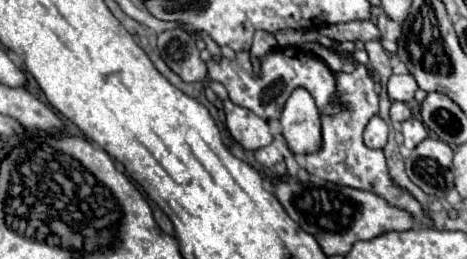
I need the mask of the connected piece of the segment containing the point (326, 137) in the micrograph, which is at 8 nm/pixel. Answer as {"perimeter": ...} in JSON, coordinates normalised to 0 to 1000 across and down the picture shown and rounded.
{"perimeter":[[[724,162],[711,170],[711,193],[732,232],[749,239],[758,255],[758,278],[715,278],[715,293],[719,293],[719,378],[711,394],[715,402],[737,402],[737,417],[728,417],[728,432],[719,432],[719,448],[690,448],[690,564],[685,564],[685,579],[655,595],[655,664],[668,672],[668,680],[681,680],[690,695],[728,710],[728,718],[749,718],[749,726],[767,726],[767,734],[805,741],[809,757],[831,772],[831,788],[874,819],[891,857],[929,873],[925,842],[908,819],[904,788],[869,726],[857,726],[839,703],[831,641],[827,641],[822,587],[818,579],[792,579],[775,548],[779,486],[788,479],[788,463],[801,440],[809,440],[809,363],[801,347],[801,309],[797,309],[788,263],[779,247],[762,239],[749,201],[732,193]]]}

